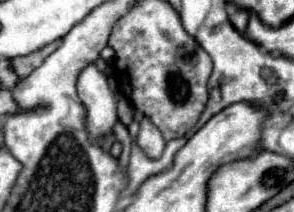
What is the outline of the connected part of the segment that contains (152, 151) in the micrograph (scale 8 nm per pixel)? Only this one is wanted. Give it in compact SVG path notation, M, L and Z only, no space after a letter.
M146 116L140 120L140 132L136 142L150 158L158 158L164 152L164 144L166 144L160 130Z

